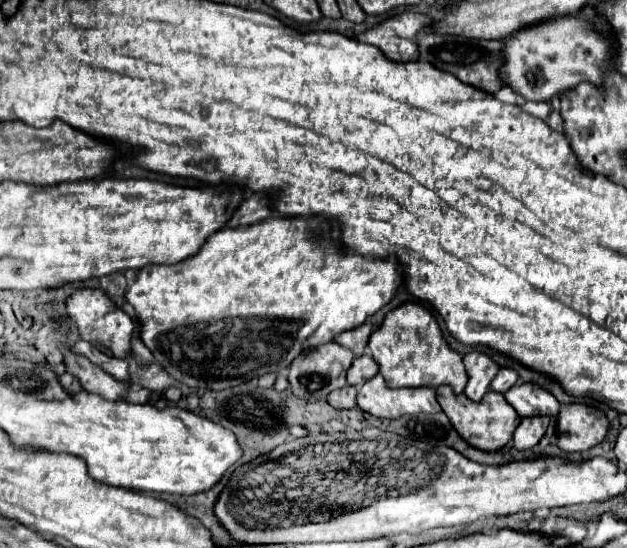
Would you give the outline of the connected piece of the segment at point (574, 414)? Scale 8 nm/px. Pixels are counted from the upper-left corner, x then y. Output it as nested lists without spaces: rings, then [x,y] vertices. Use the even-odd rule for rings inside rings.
[[[583,403],[563,405],[557,415],[557,445],[563,451],[587,451],[603,441],[607,417],[597,407]]]

